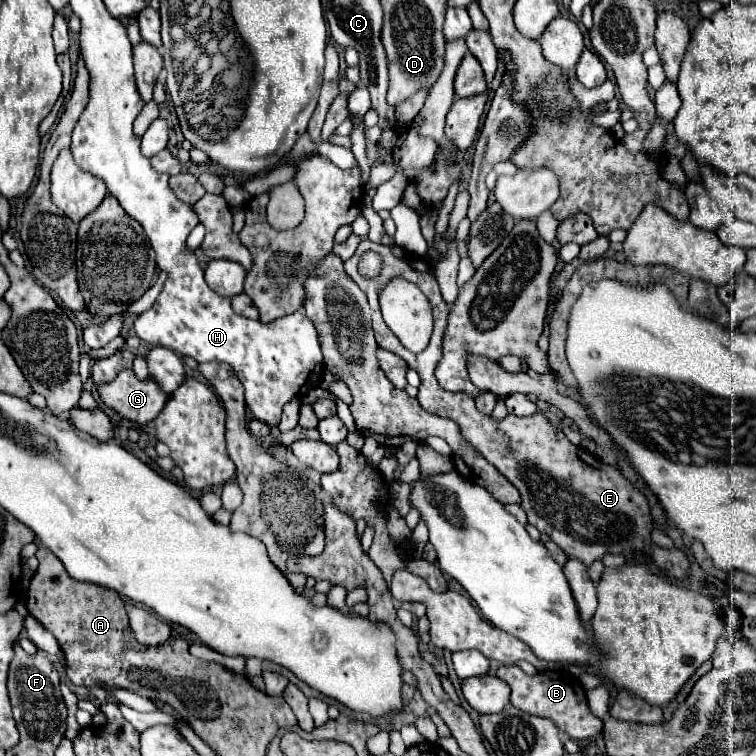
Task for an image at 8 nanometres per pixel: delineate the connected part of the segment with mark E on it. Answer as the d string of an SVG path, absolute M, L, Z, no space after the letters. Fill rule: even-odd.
M363 239L351 259L345 261L347 275L361 287L361 291L367 295L373 317L371 327L375 331L375 341L381 349L387 349L407 361L411 369L415 369L421 377L419 385L419 403L429 413L449 417L457 421L461 427L461 433L475 449L485 455L485 459L495 465L521 493L521 507L527 513L527 521L535 525L541 533L549 535L569 557L581 559L585 565L591 565L595 559L603 559L605 553L621 553L631 555L633 551L645 551L651 555L651 559L657 563L659 569L667 571L673 577L685 577L689 569L687 555L677 549L663 549L651 541L651 529L653 529L653 517L649 513L649 503L641 491L637 491L629 479L623 477L623 473L607 463L601 463L595 455L587 453L585 449L573 445L561 429L555 429L555 425L543 417L543 415L529 415L529 417L517 417L507 415L501 421L495 421L491 415L483 415L475 407L475 399L467 393L453 393L441 389L441 385L435 379L435 367L441 361L441 345L443 345L443 333L447 327L447 317L451 307L443 301L439 283L435 279L433 267L423 261L421 255L413 255L411 251L399 247L399 245L377 245L369 239ZM365 251L377 251L383 257L383 271L377 279L363 279L357 273L357 261L359 253ZM403 277L411 283L415 283L431 301L433 305L433 335L425 351L411 353L407 351L401 341L393 335L393 331L385 325L381 311L379 311L379 287L385 287L391 279Z

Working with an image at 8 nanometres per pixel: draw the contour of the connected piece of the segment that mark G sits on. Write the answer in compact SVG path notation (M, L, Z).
M123 369L113 381L97 385L97 391L107 407L137 425L157 417L169 397L153 377L139 379L133 369Z

